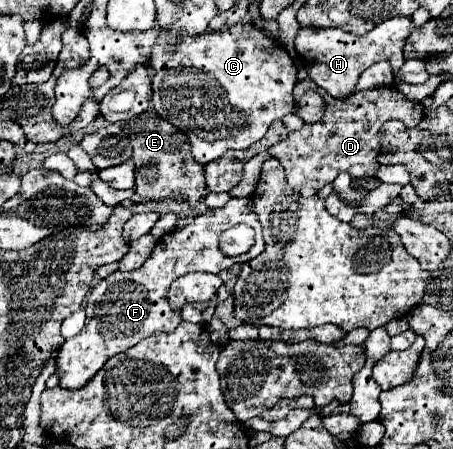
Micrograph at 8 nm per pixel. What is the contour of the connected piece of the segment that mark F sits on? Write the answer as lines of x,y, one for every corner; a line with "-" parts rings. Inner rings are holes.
232,197
224,207
220,209
208,209
204,215
196,217
190,225
182,229
174,229
172,233
158,239
150,259
136,271
116,271
102,279
90,293
86,303
86,325
84,329
66,339
58,351
56,363
58,363
58,375
62,389
76,391
82,385
86,385
112,357
118,355
130,347
134,347
138,341
154,335
154,333
170,333
180,323
180,311
172,311
168,305
168,289
174,279
192,273
192,271
204,271
218,275
220,271
232,267
234,263
246,263
262,253
264,239
262,239
262,227
254,213
254,203
250,197
236,199
-
246,223
254,227
256,231
256,243
254,247
238,257
224,257
218,247
218,237
226,229

